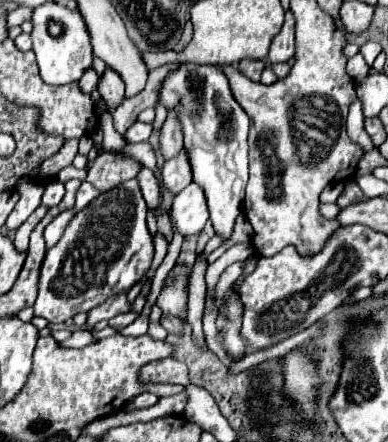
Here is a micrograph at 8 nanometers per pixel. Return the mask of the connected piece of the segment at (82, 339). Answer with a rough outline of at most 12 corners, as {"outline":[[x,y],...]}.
{"outline":[[74,330],[62,342],[64,348],[84,348],[92,342],[90,332]]}

